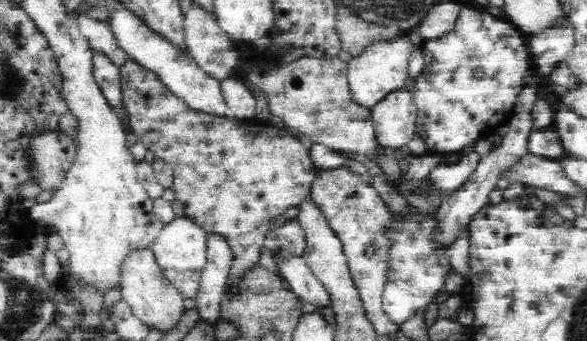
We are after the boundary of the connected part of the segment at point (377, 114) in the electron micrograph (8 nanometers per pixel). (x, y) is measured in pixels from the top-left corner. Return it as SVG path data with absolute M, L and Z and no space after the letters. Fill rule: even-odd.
M405 86L376 102L371 112L377 143L382 146L406 146L417 131L417 107Z

